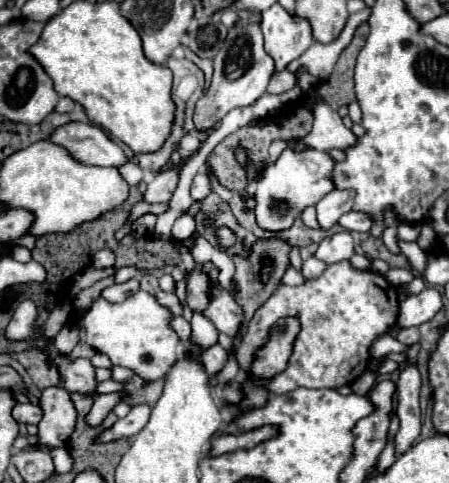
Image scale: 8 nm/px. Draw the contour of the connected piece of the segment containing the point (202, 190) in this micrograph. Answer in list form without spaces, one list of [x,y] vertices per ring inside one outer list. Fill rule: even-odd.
[[[197,174],[197,176],[193,178],[191,198],[193,198],[193,200],[203,200],[209,192],[211,192],[211,180],[209,180],[209,174]]]

